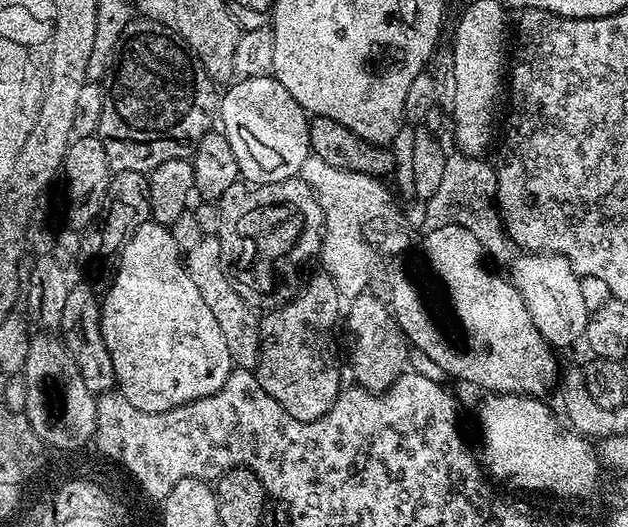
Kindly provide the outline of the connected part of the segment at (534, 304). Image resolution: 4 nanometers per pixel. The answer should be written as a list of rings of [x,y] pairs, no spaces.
[[[553,252],[524,255],[517,255],[511,261],[510,282],[518,290],[526,310],[530,310],[532,328],[540,331],[553,349],[568,348],[583,337],[590,315],[590,307],[584,301],[584,288],[580,285],[581,277],[564,256],[555,256]]]

